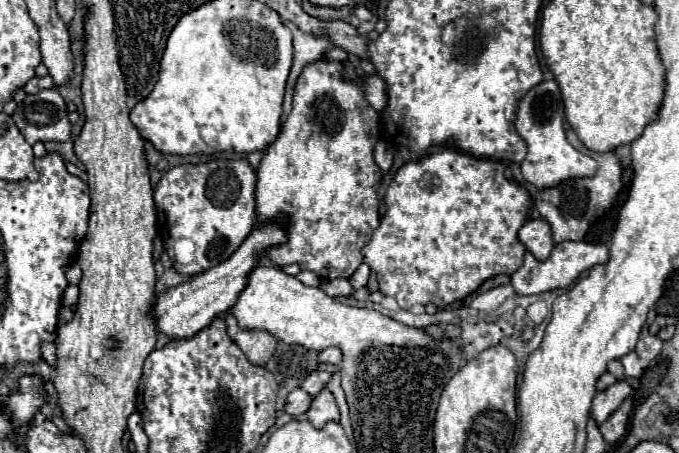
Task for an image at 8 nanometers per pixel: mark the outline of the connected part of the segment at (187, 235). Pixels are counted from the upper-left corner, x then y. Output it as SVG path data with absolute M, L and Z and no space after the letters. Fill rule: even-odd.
M214 159L208 163L188 163L168 169L154 189L156 201L156 227L166 241L166 251L170 253L174 267L180 273L196 275L210 269L214 263L226 261L250 235L256 223L256 205L254 205L254 187L256 171L248 159Z

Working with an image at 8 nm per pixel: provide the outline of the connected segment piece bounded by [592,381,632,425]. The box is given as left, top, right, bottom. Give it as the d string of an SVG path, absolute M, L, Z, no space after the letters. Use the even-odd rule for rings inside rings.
M616 381L612 387L596 393L592 403L592 415L594 419L598 419L598 425L604 423L608 415L612 415L622 405L622 401L630 395L632 395L632 387L626 381Z

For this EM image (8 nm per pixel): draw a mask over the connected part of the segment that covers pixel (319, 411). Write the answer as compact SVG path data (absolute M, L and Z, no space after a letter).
M322 389L316 397L314 397L314 401L312 401L312 405L310 405L310 411L306 413L308 415L308 421L316 427L316 429L322 429L328 421L338 421L338 407L336 407L336 403L334 403L334 397L330 395L330 391L328 389Z

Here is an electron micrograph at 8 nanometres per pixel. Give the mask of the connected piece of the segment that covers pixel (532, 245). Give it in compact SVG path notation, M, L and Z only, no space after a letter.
M532 219L524 223L518 237L536 259L546 259L554 247L550 225L544 219Z

